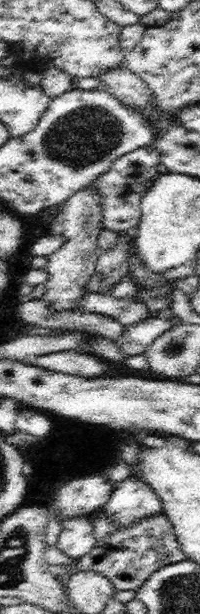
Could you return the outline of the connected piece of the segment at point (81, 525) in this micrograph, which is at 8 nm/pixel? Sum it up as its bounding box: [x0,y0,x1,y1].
[57,515,97,561]

